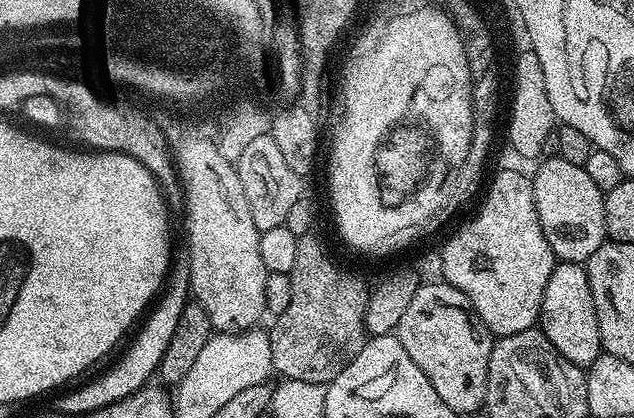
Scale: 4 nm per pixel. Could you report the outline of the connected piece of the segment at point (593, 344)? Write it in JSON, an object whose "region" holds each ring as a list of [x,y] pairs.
{"region":[[[559,262],[553,268],[549,284],[545,284],[539,322],[543,335],[554,344],[557,352],[561,352],[561,356],[565,356],[565,360],[587,368],[599,358],[601,347],[597,312],[593,304],[593,292],[589,288],[587,271],[580,263]]]}

